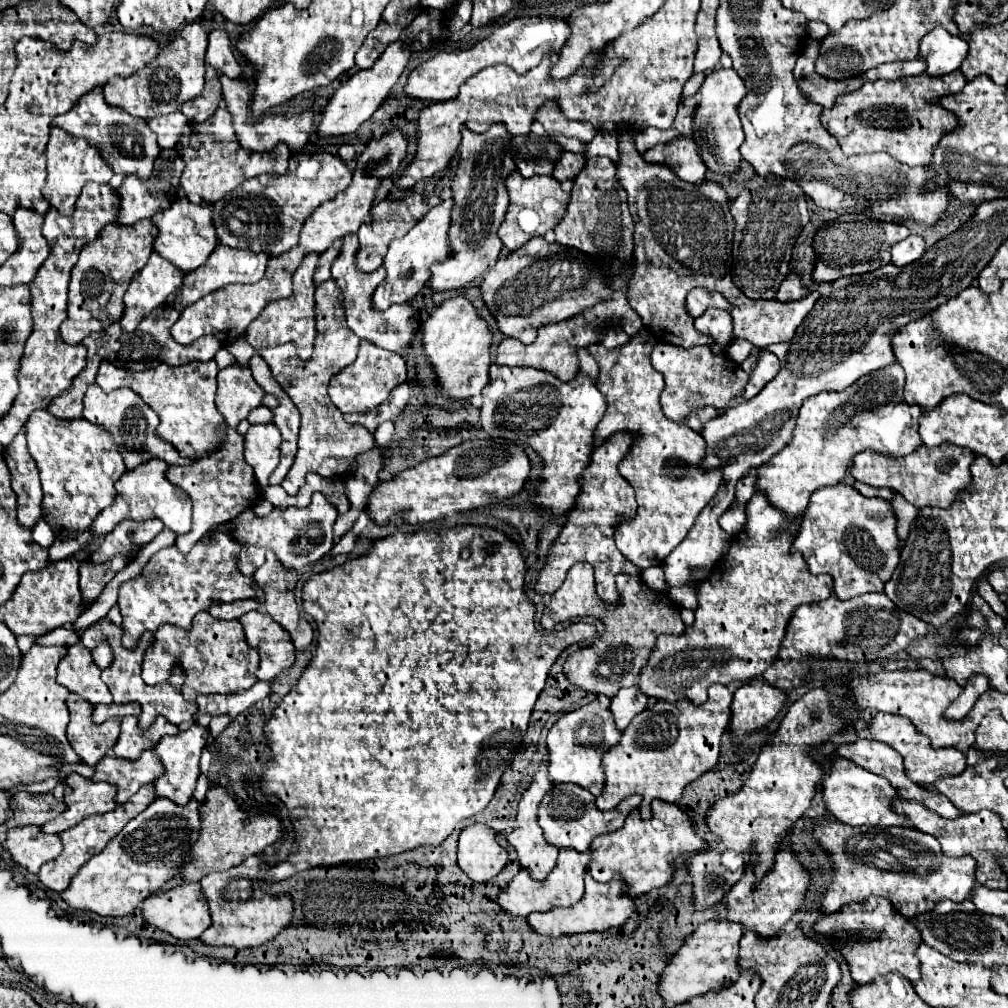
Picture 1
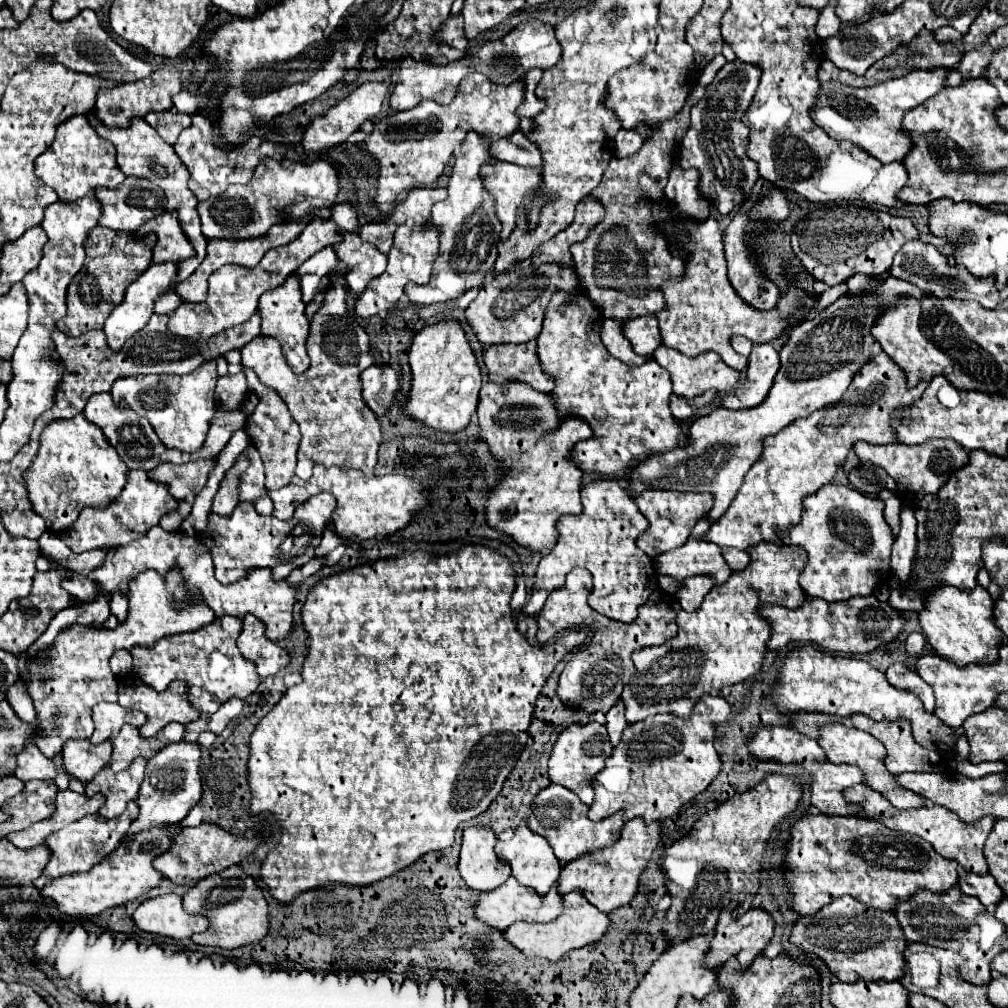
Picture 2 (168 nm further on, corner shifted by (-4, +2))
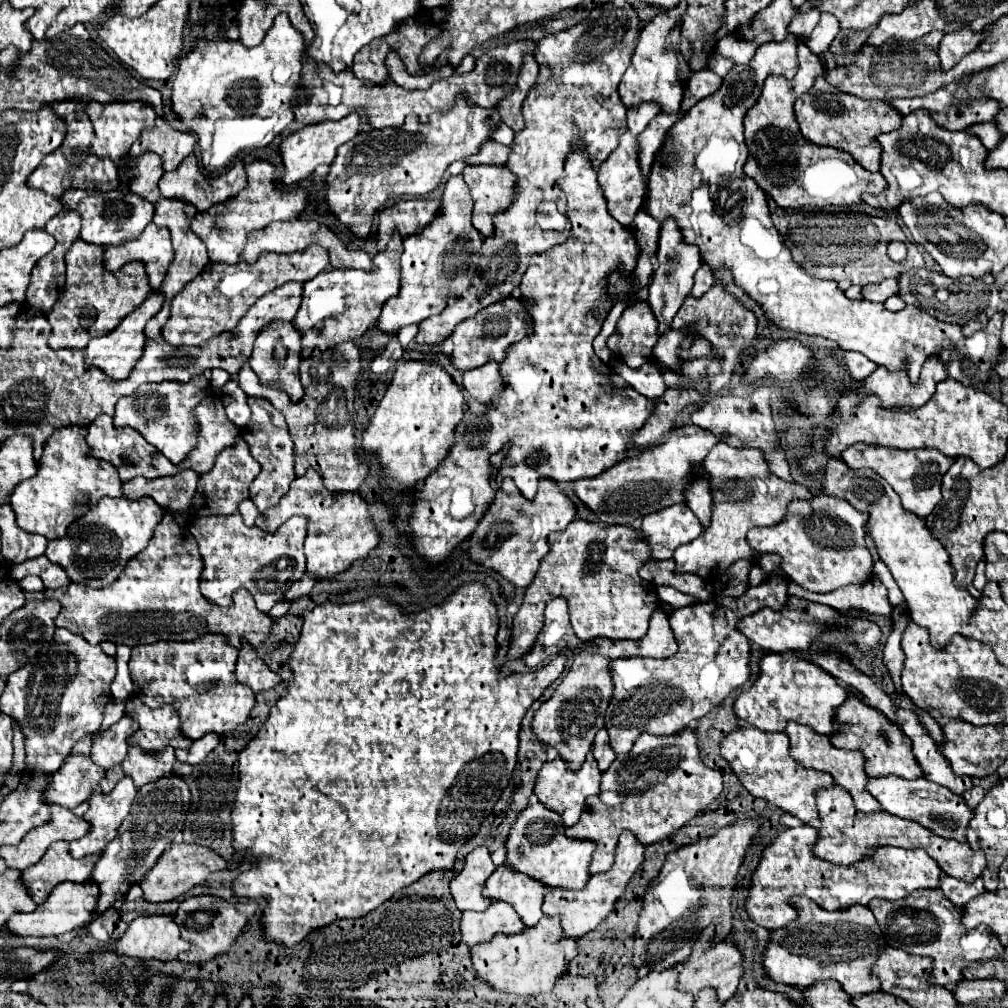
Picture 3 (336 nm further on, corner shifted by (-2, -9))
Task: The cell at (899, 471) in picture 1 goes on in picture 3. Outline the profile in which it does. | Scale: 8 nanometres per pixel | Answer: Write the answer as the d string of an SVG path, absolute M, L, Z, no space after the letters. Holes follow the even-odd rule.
M863 442L851 444L847 450L841 452L841 458L849 468L871 468L873 472L877 472L901 496L903 508L913 512L919 518L927 518L933 512L933 508L939 504L941 478L947 472L947 468L953 464L951 456L945 456L943 452L935 448L897 450L897 448L887 448L887 446L863 444Z

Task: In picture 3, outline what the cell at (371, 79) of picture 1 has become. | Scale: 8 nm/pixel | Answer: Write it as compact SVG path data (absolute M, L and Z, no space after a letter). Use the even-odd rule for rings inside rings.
M357 112L349 114L347 118L339 120L339 122L333 122L333 120L327 120L323 124L313 124L313 126L305 126L293 134L289 134L281 144L279 144L279 154L281 154L281 160L283 160L283 166L285 166L285 172L281 176L281 184L285 186L291 186L291 184L297 184L301 180L305 180L307 176L311 176L311 172L321 166L321 164L331 164L335 154L337 154L337 148L341 144L345 144L347 140L351 140L357 132L359 132L359 124L361 124L361 116Z

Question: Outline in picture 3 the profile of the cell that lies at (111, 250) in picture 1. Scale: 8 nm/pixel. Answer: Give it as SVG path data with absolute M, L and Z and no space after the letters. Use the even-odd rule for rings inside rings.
M75 240L75 244L67 252L67 284L51 312L47 312L47 320L51 324L49 348L87 348L87 342L97 336L105 336L107 332L115 330L119 322L137 310L151 292L149 278L145 274L143 264L131 262L125 264L119 272L107 272L101 266L103 248L91 246L83 240Z

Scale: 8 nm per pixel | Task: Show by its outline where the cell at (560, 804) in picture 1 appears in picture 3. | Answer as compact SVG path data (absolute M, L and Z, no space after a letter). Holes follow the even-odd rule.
M533 804L533 806L527 806L523 812L519 812L507 836L505 848L507 848L505 864L511 870L527 874L549 888L579 890L589 880L587 864L591 862L595 844L587 840L567 840L559 814L547 812L547 808L543 808L541 804Z

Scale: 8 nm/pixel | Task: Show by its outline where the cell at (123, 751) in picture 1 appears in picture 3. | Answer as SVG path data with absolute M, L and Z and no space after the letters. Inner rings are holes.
M129 746L127 760L123 760L123 764L119 764L117 768L105 774L105 782L101 782L101 792L109 794L123 776L131 776L135 782L135 788L141 788L143 784L155 782L171 774L173 762L175 762L173 748L163 748L163 752L151 754L151 752L143 752L141 748Z

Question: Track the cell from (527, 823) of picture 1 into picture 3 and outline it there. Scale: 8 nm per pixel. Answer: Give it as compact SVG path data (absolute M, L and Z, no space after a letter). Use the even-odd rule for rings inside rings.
M503 864L485 882L483 896L489 900L509 902L519 914L521 922L527 924L527 928L531 928L543 916L541 904L545 890L547 888L543 888L543 884L539 884L537 880L531 880L529 876L519 876L519 872L511 872Z

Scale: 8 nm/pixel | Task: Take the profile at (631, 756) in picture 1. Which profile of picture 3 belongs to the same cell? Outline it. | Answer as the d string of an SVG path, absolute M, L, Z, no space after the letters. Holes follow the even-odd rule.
M691 728L665 738L641 734L635 740L633 750L629 754L617 754L611 768L603 772L601 794L591 796L585 802L583 816L575 826L565 830L565 836L595 842L597 848L587 868L589 876L607 872L623 830L633 832L643 846L665 840L705 810L721 794L721 790L721 772L711 770L701 762Z

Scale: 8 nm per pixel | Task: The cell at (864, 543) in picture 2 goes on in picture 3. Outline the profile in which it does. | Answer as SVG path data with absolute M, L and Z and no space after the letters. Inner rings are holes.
M819 494L811 500L793 500L779 524L751 528L747 542L761 554L779 554L781 568L801 588L831 592L847 584L863 584L873 574L873 558L865 546L863 524L867 524L867 514L855 510L847 500Z

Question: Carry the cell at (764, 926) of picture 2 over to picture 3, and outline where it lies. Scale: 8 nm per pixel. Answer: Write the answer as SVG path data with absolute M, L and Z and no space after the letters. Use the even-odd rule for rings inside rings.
M695 942L691 956L677 966L677 972L679 972L679 986L677 986L679 990L699 992L699 990L711 986L711 988L715 988L717 998L723 1004L725 1000L729 1000L735 994L735 990L741 982L741 976L743 976L741 952L733 942L707 942L705 946Z

